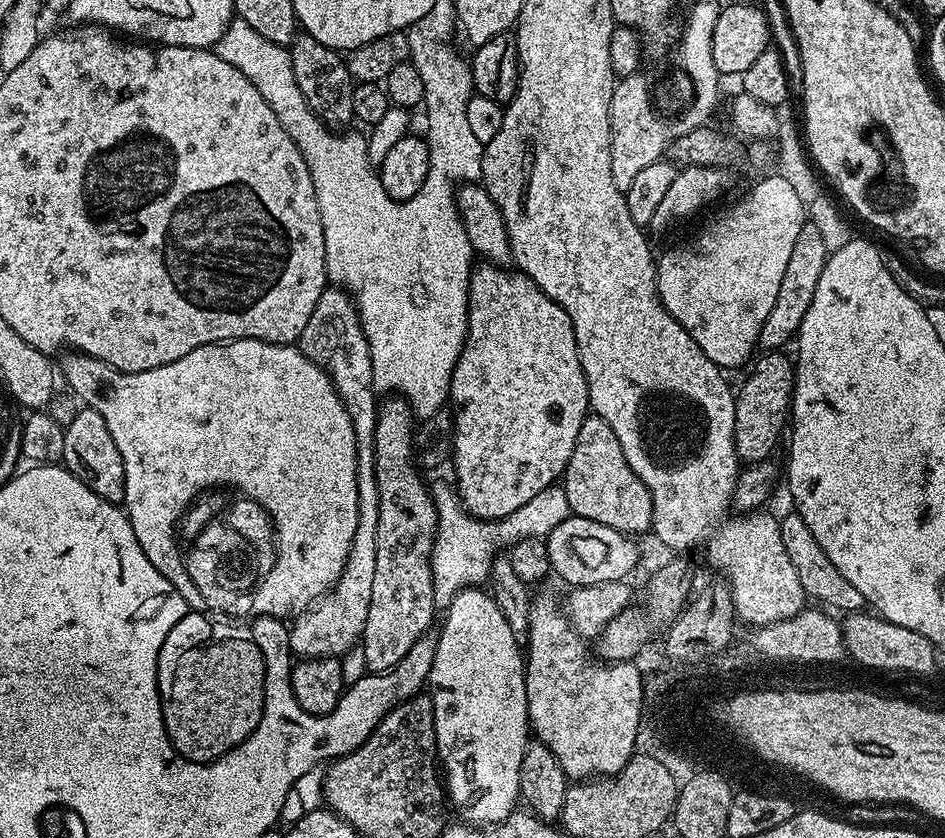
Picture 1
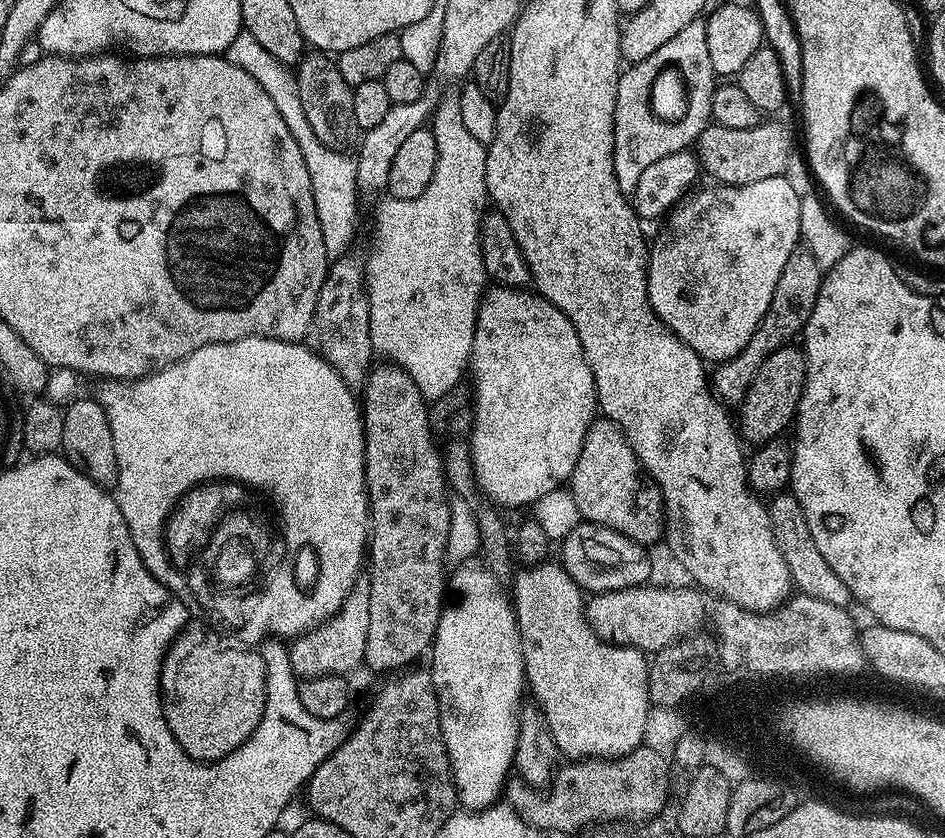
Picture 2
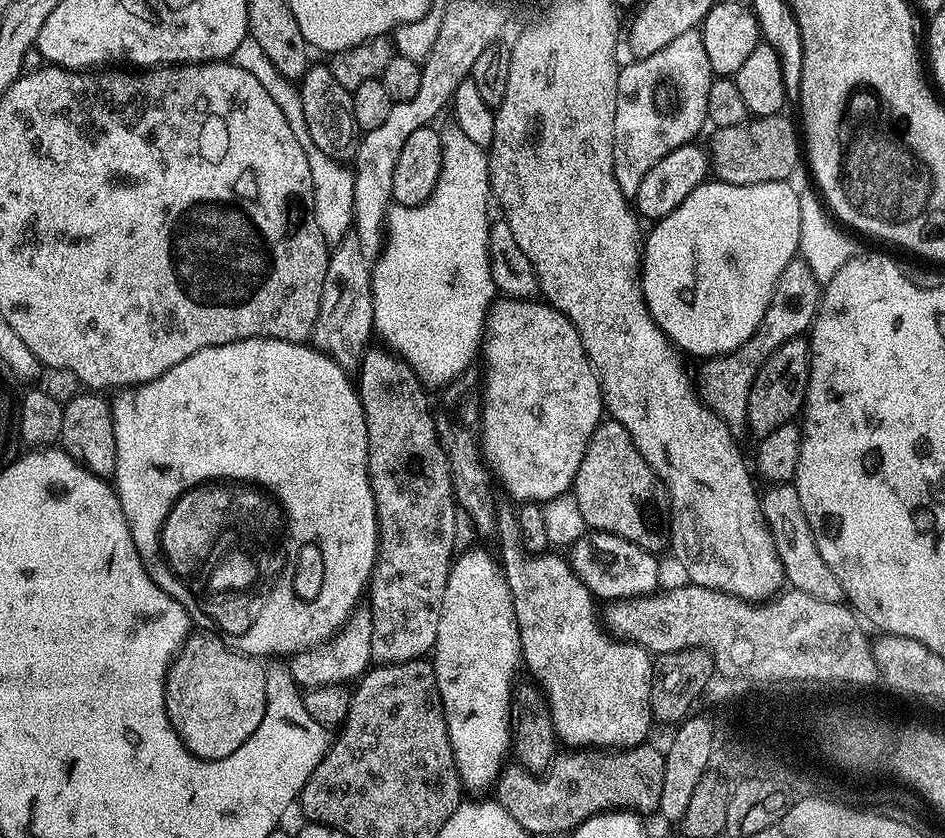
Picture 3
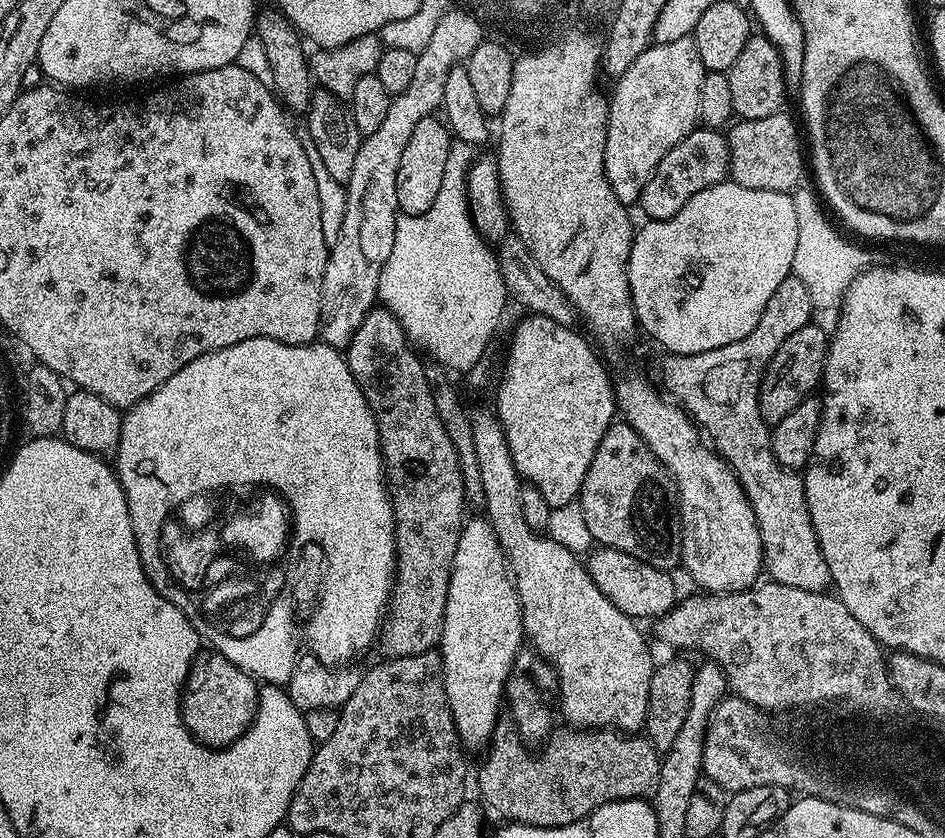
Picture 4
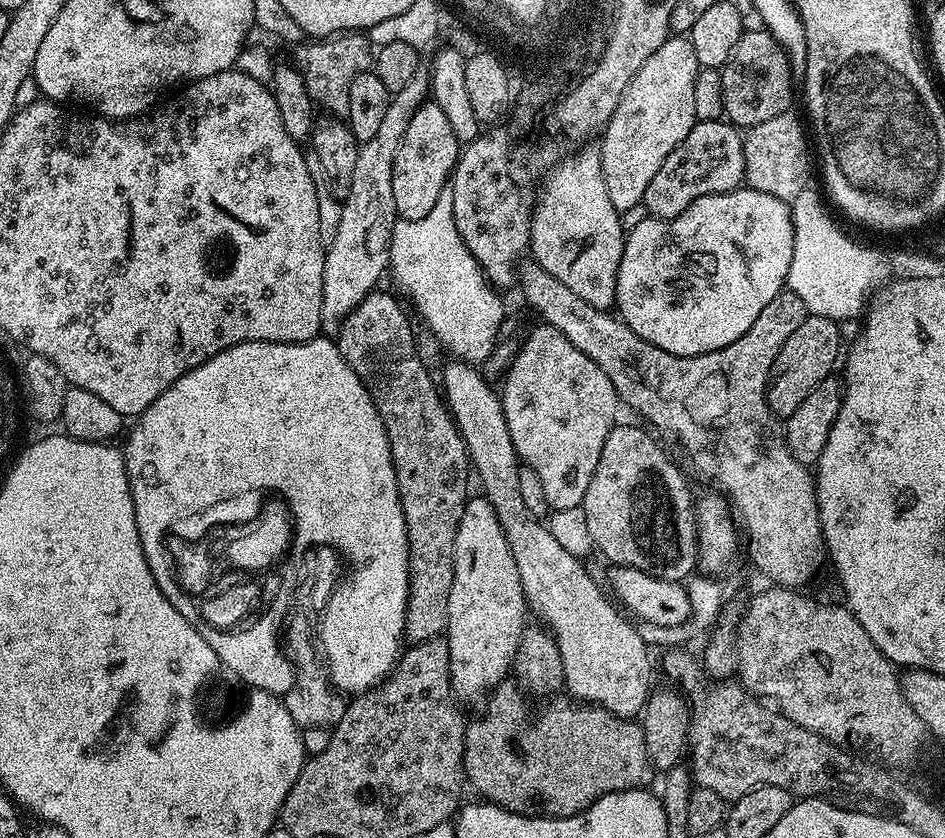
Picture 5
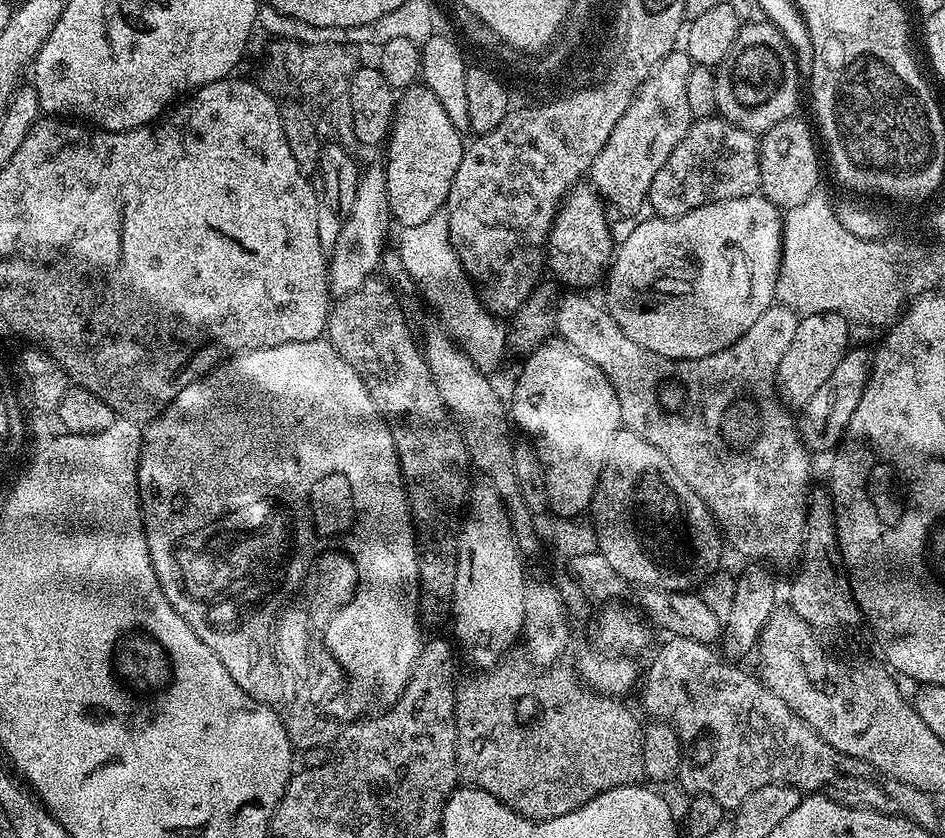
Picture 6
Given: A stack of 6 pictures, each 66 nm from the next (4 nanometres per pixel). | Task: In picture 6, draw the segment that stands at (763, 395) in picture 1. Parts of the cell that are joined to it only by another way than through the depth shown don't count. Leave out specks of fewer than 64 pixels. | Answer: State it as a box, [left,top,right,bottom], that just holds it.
[776,312,849,410]

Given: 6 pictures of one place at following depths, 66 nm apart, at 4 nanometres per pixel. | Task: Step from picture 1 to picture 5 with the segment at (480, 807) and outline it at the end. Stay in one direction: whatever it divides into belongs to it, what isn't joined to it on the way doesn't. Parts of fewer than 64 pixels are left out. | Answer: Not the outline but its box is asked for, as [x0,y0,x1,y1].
[446,494,526,701]

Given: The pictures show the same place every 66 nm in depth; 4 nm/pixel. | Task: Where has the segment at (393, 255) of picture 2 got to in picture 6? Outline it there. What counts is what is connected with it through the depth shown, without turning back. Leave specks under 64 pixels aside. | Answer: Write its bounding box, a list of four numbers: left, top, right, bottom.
[398,215,506,373]

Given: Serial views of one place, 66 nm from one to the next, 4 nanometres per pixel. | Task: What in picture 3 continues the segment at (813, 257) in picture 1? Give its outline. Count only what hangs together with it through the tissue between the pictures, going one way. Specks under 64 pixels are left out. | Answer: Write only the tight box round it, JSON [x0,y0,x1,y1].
[698,258,821,430]

